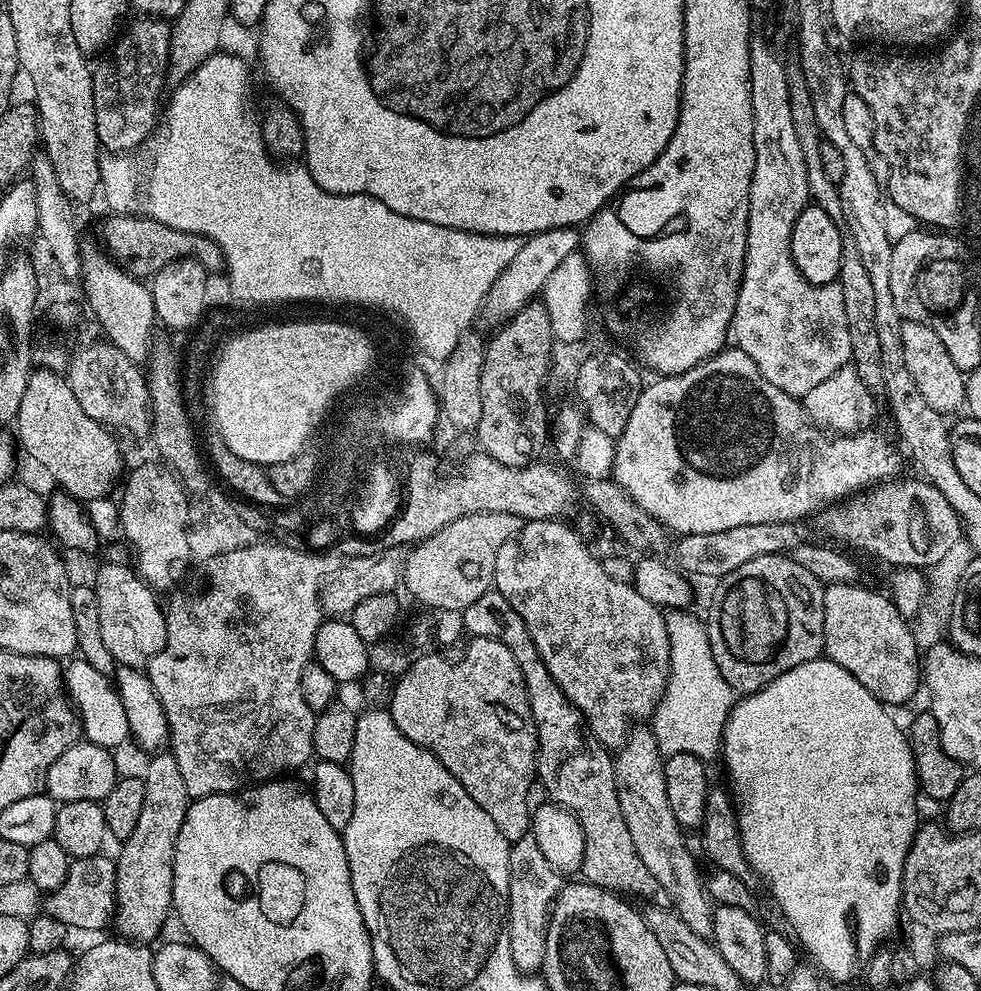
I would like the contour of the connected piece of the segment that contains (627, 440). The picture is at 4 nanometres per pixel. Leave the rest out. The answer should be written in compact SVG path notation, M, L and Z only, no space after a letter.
M725 347L717 356L711 356L698 366L686 370L677 376L660 376L652 385L641 387L640 397L634 406L634 414L630 414L630 422L626 422L626 430L615 441L616 460L612 464L611 479L620 485L622 490L633 499L649 516L655 518L669 533L678 532L681 537L688 535L713 534L719 531L733 529L734 526L757 525L759 523L790 523L792 521L807 521L807 516L819 513L825 506L831 506L841 500L846 500L857 492L872 487L874 484L899 477L900 456L888 445L884 436L879 436L876 430L854 432L850 436L829 434L816 427L814 421L804 413L804 405L799 399L766 382L762 378L762 370L754 366L741 348Z

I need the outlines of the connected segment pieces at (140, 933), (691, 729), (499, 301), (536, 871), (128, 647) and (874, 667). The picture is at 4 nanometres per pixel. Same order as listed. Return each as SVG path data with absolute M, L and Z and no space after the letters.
M161 750L157 753L155 753L155 755L153 755L151 757L151 759L149 759L149 760L152 760L152 761L149 762L148 769L146 769L145 772L142 772L142 779L144 781L144 785L146 786L146 802L142 802L142 814L138 814L138 826L134 826L134 834L130 834L130 838L128 840L123 841L123 843L121 843L119 845L120 856L117 855L115 857L115 861L116 861L116 911L114 913L114 928L115 928L115 924L116 924L117 930L120 931L120 932L117 932L117 933L119 933L119 935L121 937L123 937L123 939L125 939L129 942L152 942L152 941L148 941L148 940L154 939L155 936L158 935L159 932L163 930L164 923L167 922L168 916L169 916L169 920L170 920L170 913L173 911L173 907L172 907L172 887L174 886L174 854L176 853L176 843L178 842L178 834L182 830L182 822L184 821L184 819L188 815L188 808L189 808L189 805L190 805L190 797L189 797L188 791L186 790L186 781L183 780L183 778L182 778L182 770L178 770L178 762L174 758L174 754L172 753L172 751Z
M672 610L664 617L670 638L670 674L664 698L650 717L650 727L665 757L674 754L694 754L702 761L711 762L715 756L717 759L721 755L724 727L732 712L734 693L732 687L726 682L726 678L722 678L718 670L718 662L710 650L710 638L705 621L701 617L699 620L698 617L691 616L690 613L691 611L688 610Z
M555 228L527 237L514 262L510 262L510 266L506 266L498 282L490 286L490 294L484 299L483 319L486 318L493 323L492 325L499 326L514 314L518 314L518 310L533 303L534 298L543 293L546 278L550 278L551 272L558 267L558 262L570 258L570 254L577 252L581 244L582 236L576 228Z
M529 834L511 841L508 850L510 894L508 895L508 933L514 966L525 974L536 974L544 967L546 934L552 906L560 896L562 873L550 864L538 848L538 842Z
M111 562L105 565L92 582L98 596L102 642L117 665L145 669L149 661L165 646L168 637L167 615L156 598L155 589L145 583L133 567Z
M860 582L830 584L824 590L824 656L842 670L854 674L881 704L904 704L922 688L922 652L916 647L913 625L896 609L896 604L883 591L863 588Z

